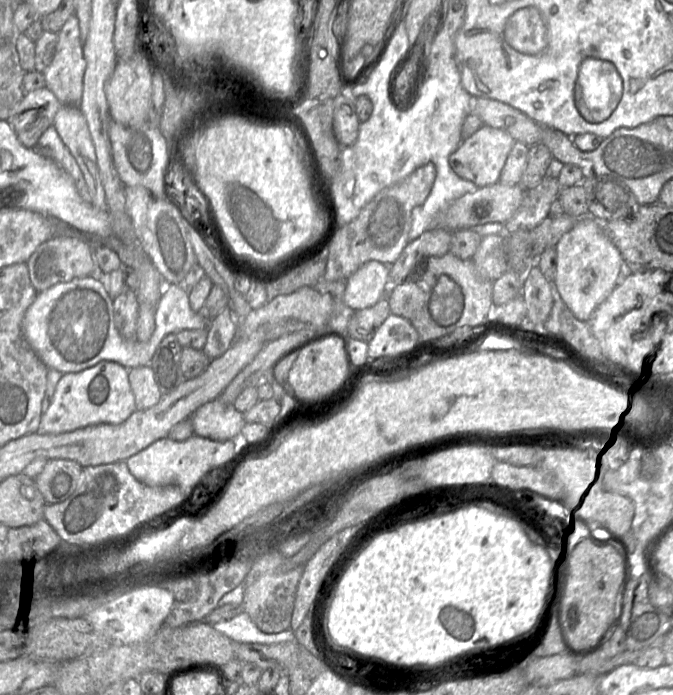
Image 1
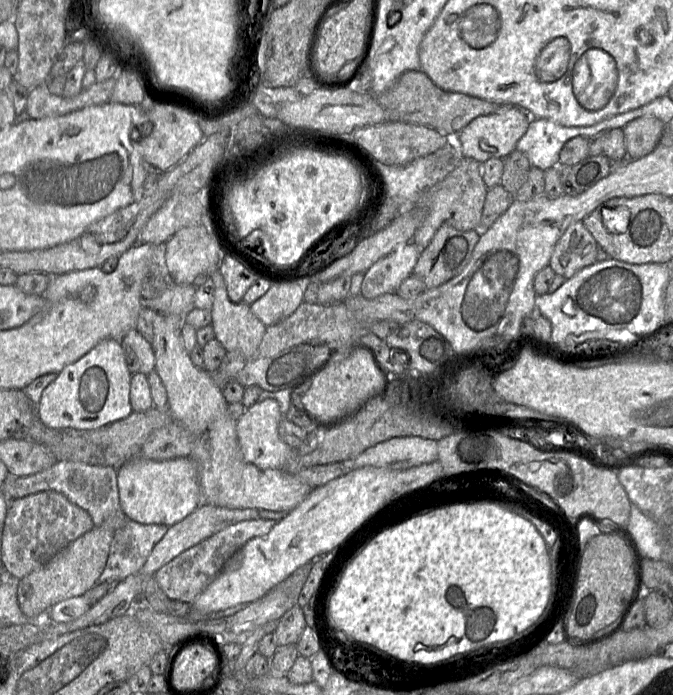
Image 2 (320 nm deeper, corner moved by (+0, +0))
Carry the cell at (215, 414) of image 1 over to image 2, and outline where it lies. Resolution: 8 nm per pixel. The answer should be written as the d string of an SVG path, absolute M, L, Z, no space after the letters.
M275 400L256 402L236 422L238 444L247 463L260 469L283 470L292 459L294 450L289 448L280 434L280 423L283 416Z

